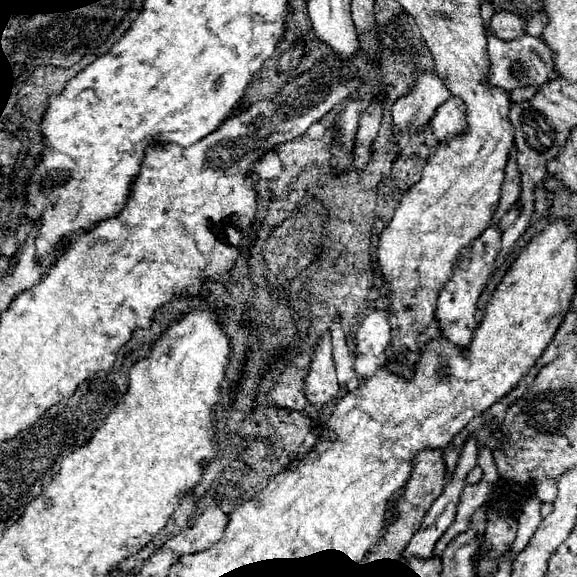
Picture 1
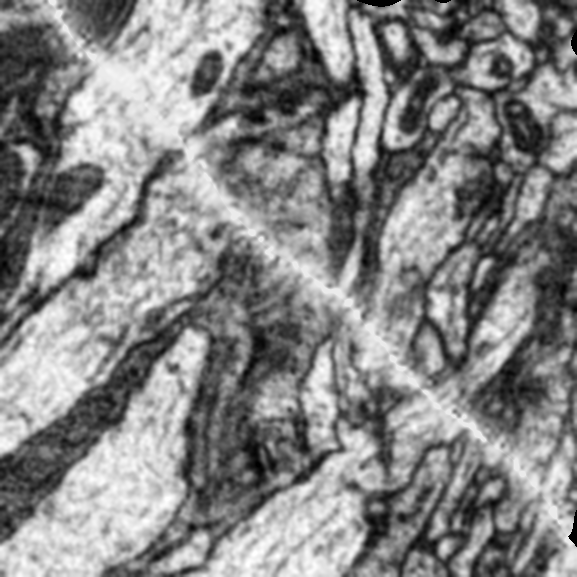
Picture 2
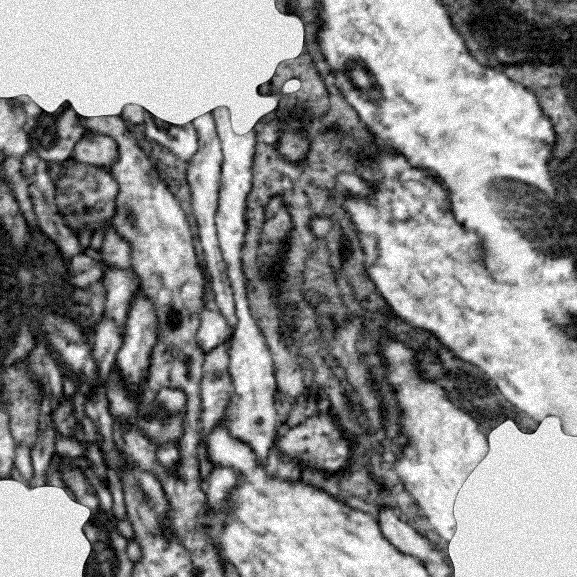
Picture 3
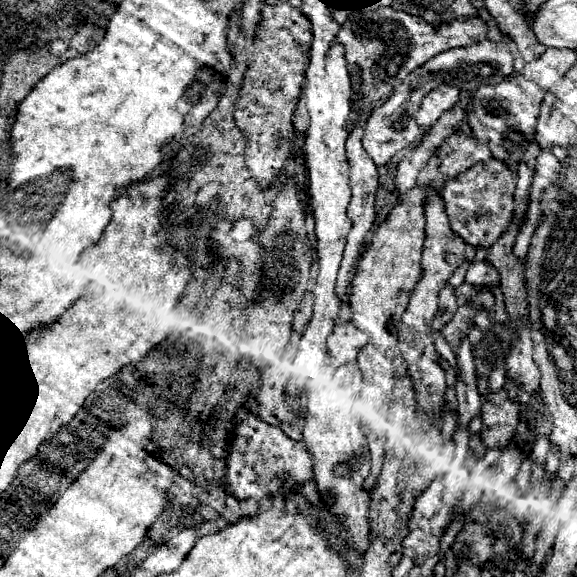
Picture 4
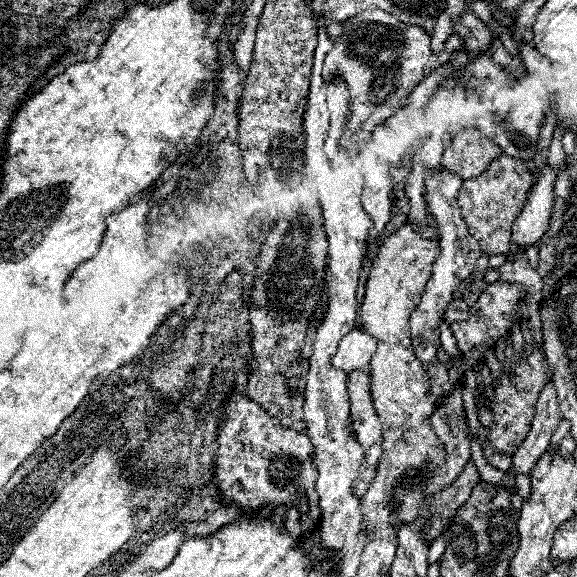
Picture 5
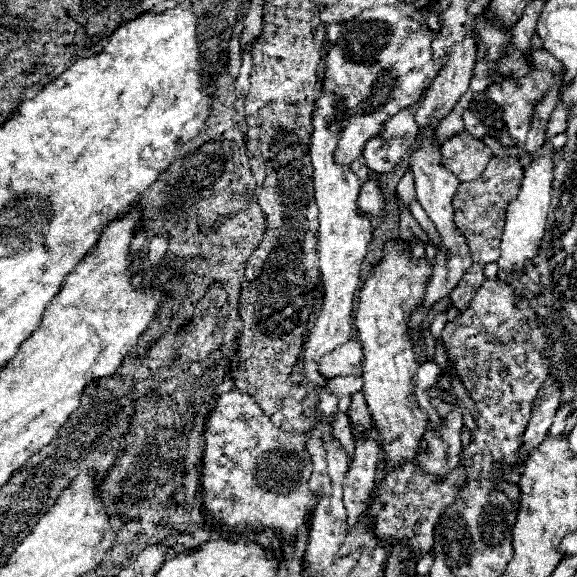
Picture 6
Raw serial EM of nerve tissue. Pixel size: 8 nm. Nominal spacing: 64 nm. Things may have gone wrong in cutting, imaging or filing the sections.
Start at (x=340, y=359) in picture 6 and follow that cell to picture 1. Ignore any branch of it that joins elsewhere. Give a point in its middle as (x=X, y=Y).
(x=374, y=334)

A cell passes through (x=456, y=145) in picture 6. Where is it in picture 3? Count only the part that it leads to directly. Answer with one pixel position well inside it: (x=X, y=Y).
(x=99, y=150)

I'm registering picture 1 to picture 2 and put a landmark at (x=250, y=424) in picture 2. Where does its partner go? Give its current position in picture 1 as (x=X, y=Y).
(x=253, y=417)

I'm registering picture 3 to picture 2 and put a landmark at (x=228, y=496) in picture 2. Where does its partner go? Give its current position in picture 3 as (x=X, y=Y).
(x=352, y=471)

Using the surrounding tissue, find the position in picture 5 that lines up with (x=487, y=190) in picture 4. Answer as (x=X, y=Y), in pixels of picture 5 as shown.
(x=501, y=191)

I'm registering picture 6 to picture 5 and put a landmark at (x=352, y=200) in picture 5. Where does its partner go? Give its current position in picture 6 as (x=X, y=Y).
(x=347, y=205)

